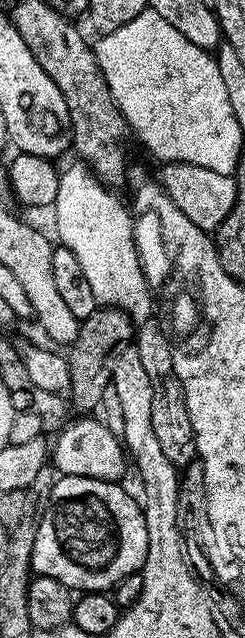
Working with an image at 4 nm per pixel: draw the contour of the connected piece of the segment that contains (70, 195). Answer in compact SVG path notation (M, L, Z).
M74 162L74 163L75 164L69 165L67 169L64 167L62 169L62 171L60 171L60 174L59 174L59 185L57 186L57 198L55 199L55 203L53 205L53 213L55 212L55 232L57 235L59 235L58 243L60 245L62 245L62 247L64 247L64 248L68 248L69 250L73 250L73 255L75 255L75 257L77 258L77 262L81 266L81 271L83 271L83 273L85 274L85 278L87 279L87 281L89 281L89 287L91 287L93 289L93 298L95 299L96 305L106 306L109 308L119 308L121 311L127 313L127 315L130 316L131 320L134 321L134 323L136 325L144 324L147 320L152 319L152 316L153 316L153 312L151 312L151 294L153 294L153 288L147 284L146 276L142 270L142 262L139 260L138 250L135 248L135 226L133 223L132 213L129 211L129 208L128 208L129 213L127 213L126 206L123 205L122 202L119 201L118 198L115 197L113 193L111 193L114 191L112 191L112 189L110 187L108 187L108 185L102 184L102 182L99 181L97 177L95 177L94 172L92 172L91 169L88 168L86 164L84 164L82 162Z

